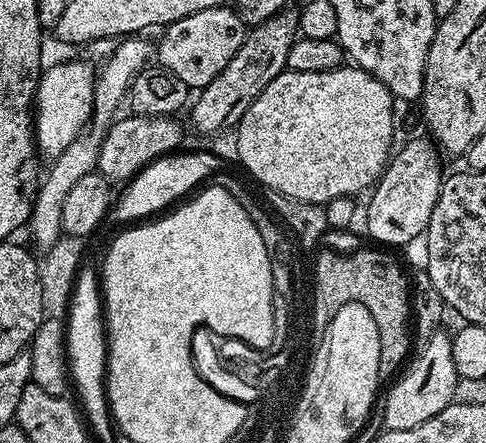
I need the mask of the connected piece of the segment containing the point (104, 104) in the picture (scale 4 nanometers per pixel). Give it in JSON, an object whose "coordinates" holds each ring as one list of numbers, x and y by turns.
{"coordinates":[[124,38,116,45,112,55,103,61,96,75,94,86,94,102,92,103,92,119,89,120,87,128,79,132,62,150,62,154,56,156,52,161,52,169,47,169,46,175,41,179,40,186,36,190,36,201,32,207,32,213,28,219,31,243,41,244,41,249,47,250,62,236,60,223,62,222,62,202,66,202,66,194,74,187,78,178,86,178,96,168,96,159,100,153,100,147,104,141,104,135,108,133,114,121,117,119,116,111,120,103,125,103,129,95,134,78,142,69,149,67,154,56,153,41,144,40,148,38]]}

